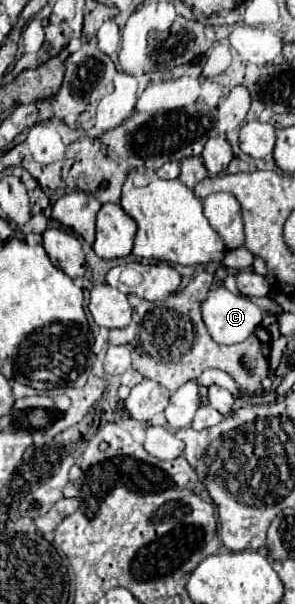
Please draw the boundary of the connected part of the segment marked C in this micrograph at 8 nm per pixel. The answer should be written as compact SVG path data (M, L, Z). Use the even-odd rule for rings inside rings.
M212 287L202 303L202 319L210 337L218 343L242 343L258 325L262 325L262 311L248 297L232 295L226 287Z

